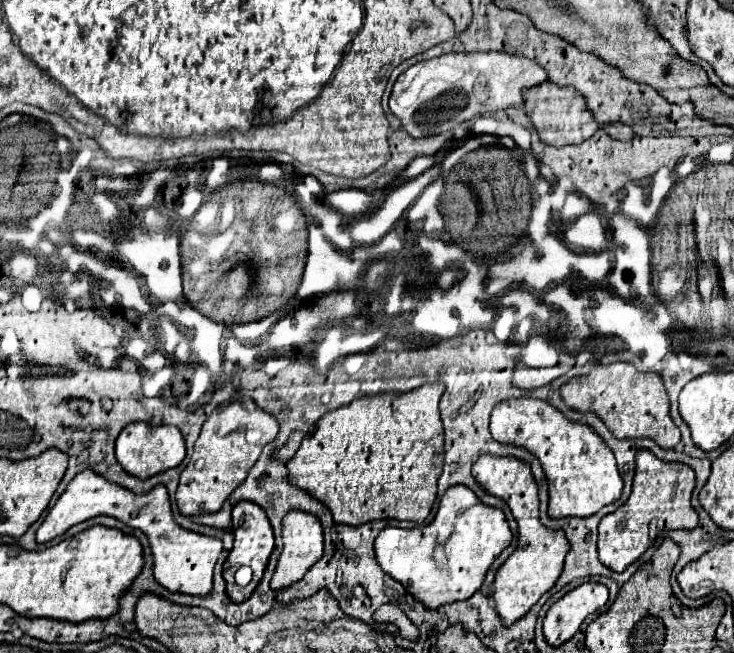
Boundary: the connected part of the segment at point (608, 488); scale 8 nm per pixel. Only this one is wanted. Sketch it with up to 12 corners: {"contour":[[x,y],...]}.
{"contour":[[541,399],[497,403],[491,435],[525,447],[551,519],[621,497],[613,453]]}

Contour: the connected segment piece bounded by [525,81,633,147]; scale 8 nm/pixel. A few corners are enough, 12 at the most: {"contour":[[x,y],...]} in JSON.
{"contour":[[551,81],[525,89],[525,113],[551,147],[597,129],[633,139],[623,123],[597,123],[585,97]]}

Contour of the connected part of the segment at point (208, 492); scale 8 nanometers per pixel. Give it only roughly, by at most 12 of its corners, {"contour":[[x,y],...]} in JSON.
{"contour":[[253,401],[215,409],[177,487],[187,517],[219,511],[277,419]]}

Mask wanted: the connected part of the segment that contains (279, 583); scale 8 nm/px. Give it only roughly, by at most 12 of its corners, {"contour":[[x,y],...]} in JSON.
{"contour":[[289,511],[271,587],[301,581],[323,555],[315,515]]}

